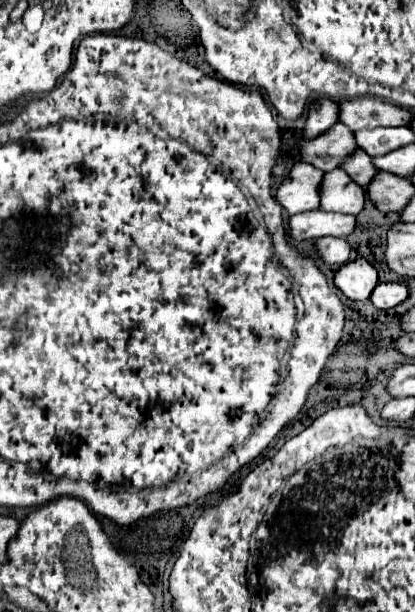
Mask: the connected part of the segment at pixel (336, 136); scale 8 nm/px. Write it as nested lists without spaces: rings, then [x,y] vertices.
[[[337,123],[335,127],[331,127],[323,135],[319,135],[319,139],[301,143],[303,161],[307,161],[323,171],[337,169],[357,149],[359,147],[357,147],[353,131],[343,123]]]

